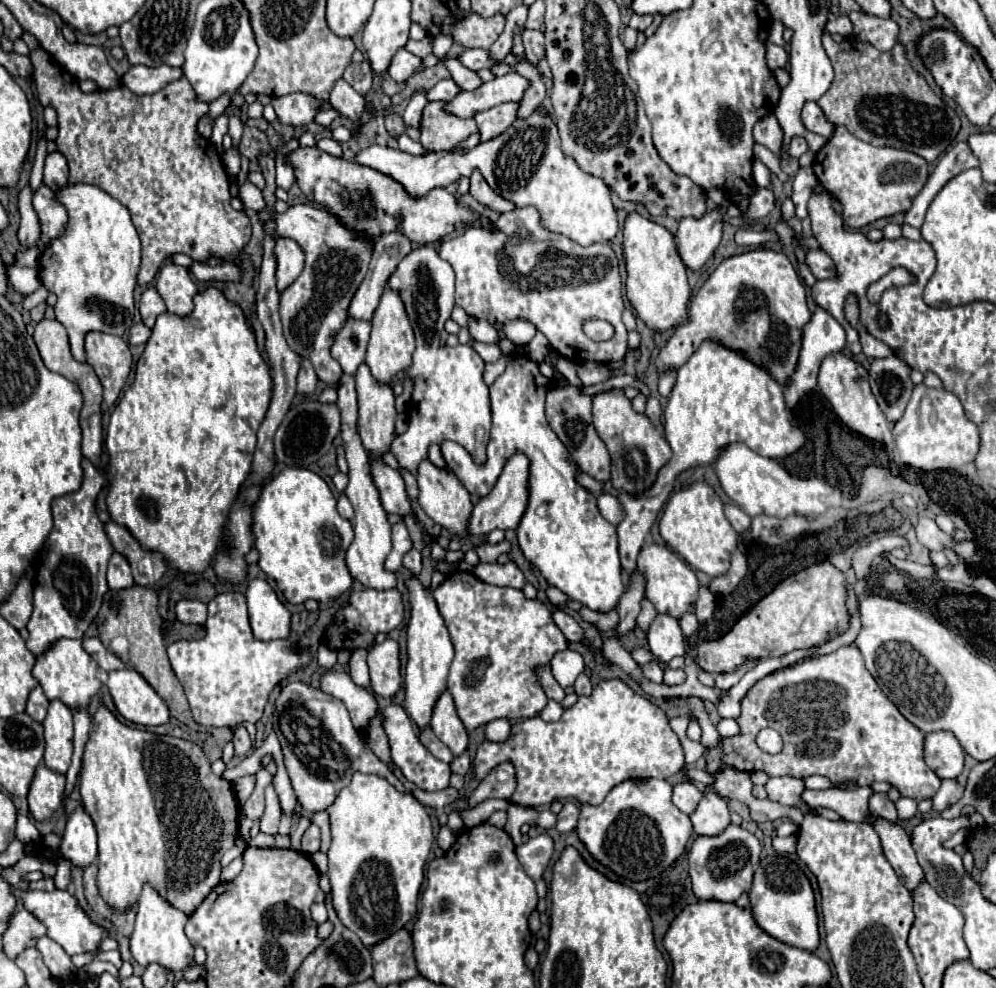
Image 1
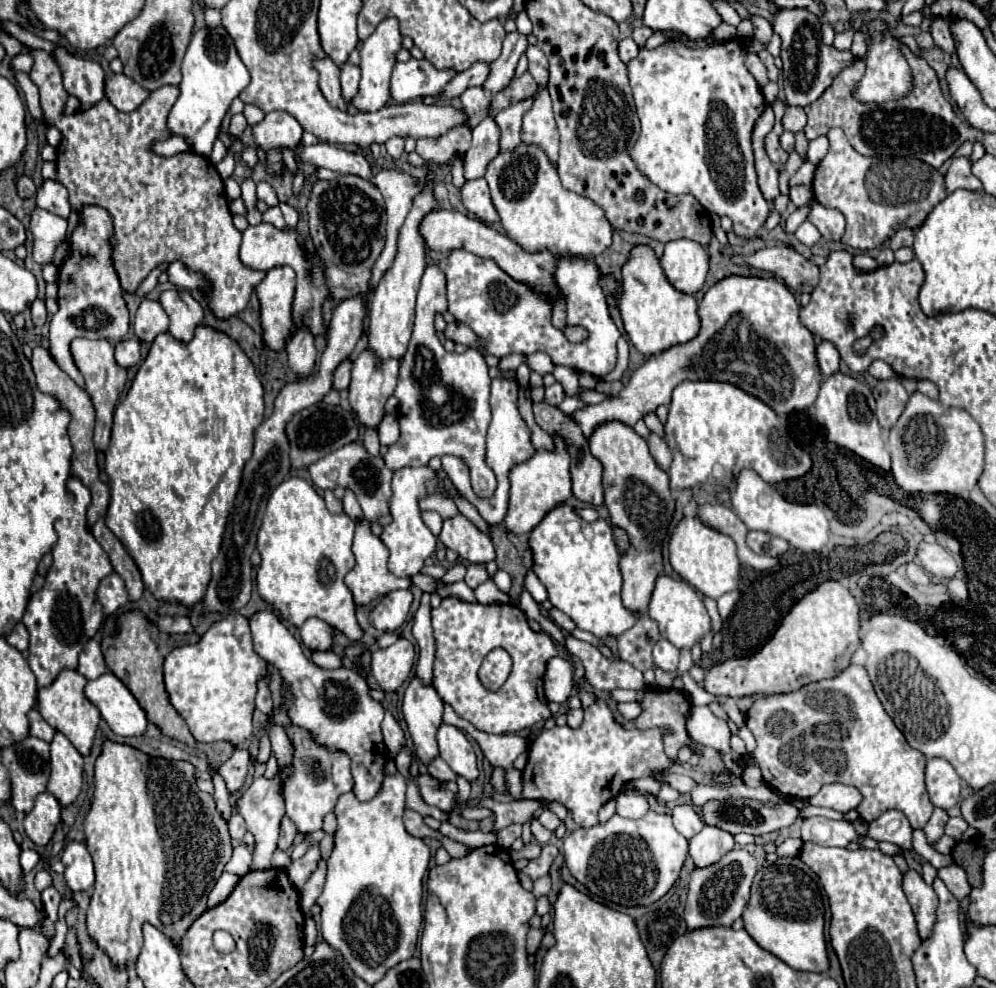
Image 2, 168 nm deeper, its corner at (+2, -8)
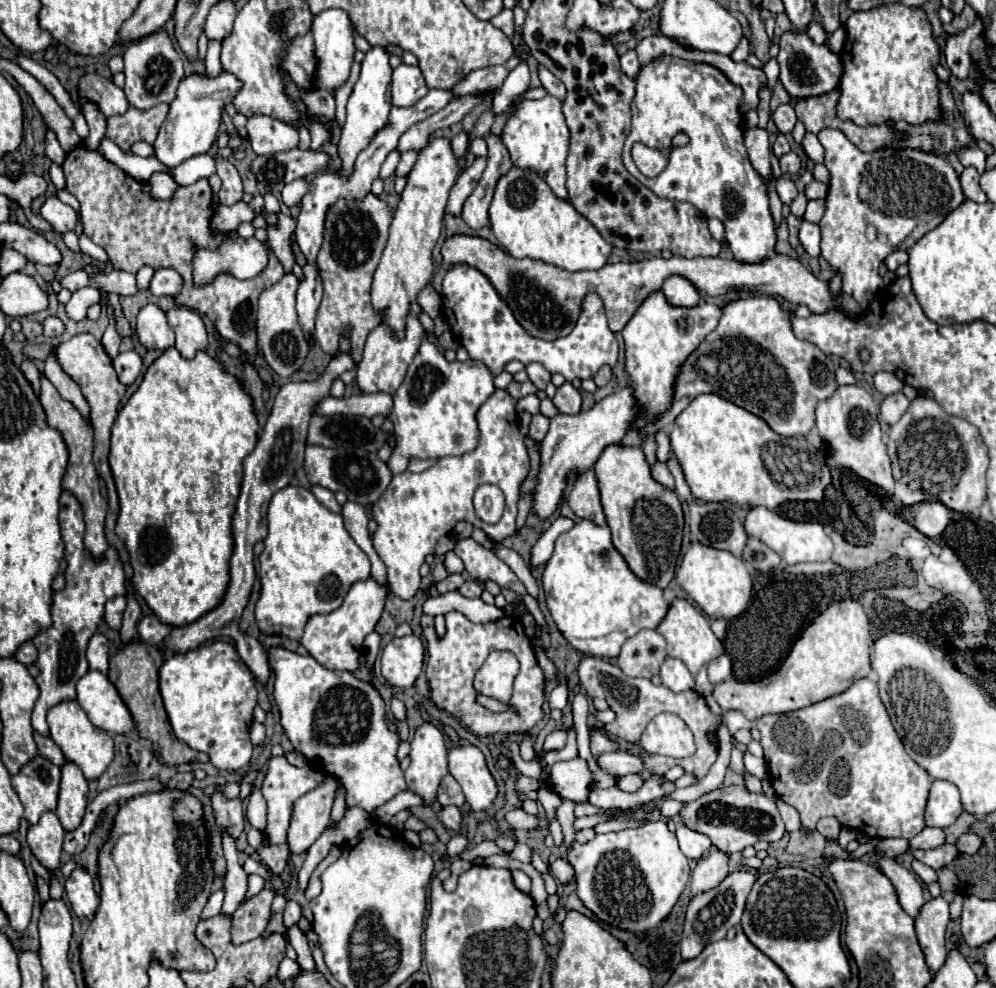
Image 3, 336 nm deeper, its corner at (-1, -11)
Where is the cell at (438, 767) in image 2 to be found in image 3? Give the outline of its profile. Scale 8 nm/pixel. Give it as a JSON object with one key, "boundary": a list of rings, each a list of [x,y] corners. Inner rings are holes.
{"boundary":[[[446,774],[444,778],[442,778],[442,782],[440,782],[440,786],[438,786],[438,802],[442,804],[442,806],[446,806],[446,804],[456,804],[456,806],[460,806],[460,804],[464,804],[464,792],[462,792],[462,788],[460,788],[460,784],[454,780],[454,776],[450,776],[450,774]]]}

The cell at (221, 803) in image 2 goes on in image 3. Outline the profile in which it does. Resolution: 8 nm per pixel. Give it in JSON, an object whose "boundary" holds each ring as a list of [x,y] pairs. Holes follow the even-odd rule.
{"boundary":[[[224,830],[224,834],[222,834],[222,842],[224,842],[224,856],[226,856],[226,862],[228,862],[226,876],[224,876],[226,898],[224,898],[222,912],[224,914],[232,914],[240,906],[240,902],[244,900],[244,896],[246,896],[246,890],[248,890],[248,874],[238,864],[236,840],[234,840],[234,836],[230,836],[228,830]]]}

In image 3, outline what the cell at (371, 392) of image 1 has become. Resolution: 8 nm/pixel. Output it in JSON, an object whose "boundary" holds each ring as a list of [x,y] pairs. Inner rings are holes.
{"boundary":[[[412,314],[408,318],[406,324],[406,338],[404,340],[396,340],[392,338],[390,330],[380,324],[376,330],[370,332],[368,340],[366,340],[366,348],[364,348],[364,356],[362,360],[356,364],[356,382],[360,386],[360,390],[364,394],[374,394],[374,392],[386,392],[386,394],[394,394],[398,390],[398,386],[404,380],[404,372],[408,368],[408,364],[412,362],[418,346],[420,346],[420,338],[424,336],[424,328],[420,324],[420,320]]]}

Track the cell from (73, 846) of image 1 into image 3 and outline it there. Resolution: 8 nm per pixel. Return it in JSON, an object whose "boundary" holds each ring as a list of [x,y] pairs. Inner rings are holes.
{"boundary":[[[76,868],[66,878],[66,896],[80,918],[88,918],[98,908],[98,896],[94,892],[94,874],[86,868]]]}

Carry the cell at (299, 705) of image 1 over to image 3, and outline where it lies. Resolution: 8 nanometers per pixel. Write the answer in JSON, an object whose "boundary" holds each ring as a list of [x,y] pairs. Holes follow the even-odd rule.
{"boundary":[[[324,776],[322,784],[306,792],[294,802],[292,822],[288,830],[288,846],[292,854],[306,852],[312,842],[328,828],[330,810],[342,780],[336,776]]]}

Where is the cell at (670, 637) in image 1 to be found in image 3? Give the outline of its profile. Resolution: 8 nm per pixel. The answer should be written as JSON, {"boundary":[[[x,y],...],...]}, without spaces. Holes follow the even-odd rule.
{"boundary":[[[668,656],[660,666],[660,678],[662,684],[674,692],[684,692],[694,688],[694,676],[688,672],[688,668],[684,668],[682,660],[676,660],[672,656]]]}

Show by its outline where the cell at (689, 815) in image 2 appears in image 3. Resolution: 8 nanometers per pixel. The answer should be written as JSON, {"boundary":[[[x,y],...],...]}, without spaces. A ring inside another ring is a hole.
{"boundary":[[[680,824],[676,828],[676,836],[678,836],[678,842],[680,842],[680,850],[684,852],[684,856],[692,858],[692,860],[700,860],[702,854],[706,852],[706,848],[710,846],[710,840],[708,836],[696,832],[696,830],[690,830],[688,826]]]}

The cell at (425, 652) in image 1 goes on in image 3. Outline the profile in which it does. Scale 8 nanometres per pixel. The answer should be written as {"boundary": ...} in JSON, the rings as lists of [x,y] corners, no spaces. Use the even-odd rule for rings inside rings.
{"boundary":[[[424,722],[412,740],[410,758],[412,764],[406,770],[408,790],[420,794],[426,804],[432,804],[436,798],[436,788],[444,774],[448,774],[446,764],[446,740],[438,726]]]}

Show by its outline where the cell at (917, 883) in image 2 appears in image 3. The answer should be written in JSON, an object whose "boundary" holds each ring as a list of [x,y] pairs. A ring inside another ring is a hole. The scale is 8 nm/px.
{"boundary":[[[932,898],[924,902],[914,922],[918,942],[926,956],[926,964],[930,972],[936,972],[936,968],[944,964],[944,956],[948,952],[946,950],[946,926],[950,922],[948,902],[944,898]]]}

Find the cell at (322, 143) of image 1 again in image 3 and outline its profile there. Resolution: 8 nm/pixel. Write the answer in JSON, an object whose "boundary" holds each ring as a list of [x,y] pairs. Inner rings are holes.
{"boundary":[[[372,46],[366,52],[366,58],[362,60],[362,72],[360,78],[352,90],[352,96],[348,100],[348,114],[346,122],[342,126],[342,136],[338,142],[338,152],[342,158],[342,168],[340,174],[348,178],[352,174],[352,164],[356,156],[370,144],[374,134],[384,128],[392,102],[390,102],[390,76],[392,76],[392,66],[390,66],[390,52],[386,46]]]}

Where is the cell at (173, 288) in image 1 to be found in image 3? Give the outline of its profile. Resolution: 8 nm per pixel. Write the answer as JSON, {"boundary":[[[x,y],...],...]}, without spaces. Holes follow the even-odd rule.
{"boundary":[[[174,306],[166,312],[168,324],[176,332],[176,348],[184,358],[194,358],[198,350],[208,346],[208,332],[200,314],[186,306]]]}

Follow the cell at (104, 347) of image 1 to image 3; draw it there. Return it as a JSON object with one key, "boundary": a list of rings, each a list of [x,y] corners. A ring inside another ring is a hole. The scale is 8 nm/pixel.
{"boundary":[[[78,334],[72,340],[58,344],[56,356],[58,356],[64,372],[68,372],[80,384],[80,388],[90,404],[90,420],[92,420],[92,428],[94,428],[94,464],[96,464],[98,474],[104,478],[104,482],[110,490],[110,510],[116,512],[116,494],[114,494],[114,482],[112,482],[112,474],[110,474],[110,466],[108,466],[108,450],[110,450],[110,430],[114,426],[120,400],[126,394],[126,386],[118,380],[112,360],[106,354],[104,346],[90,334]]]}

